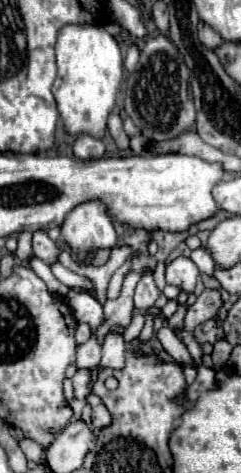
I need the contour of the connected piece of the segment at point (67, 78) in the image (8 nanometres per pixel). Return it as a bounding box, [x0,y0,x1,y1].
[53,25,123,137]

